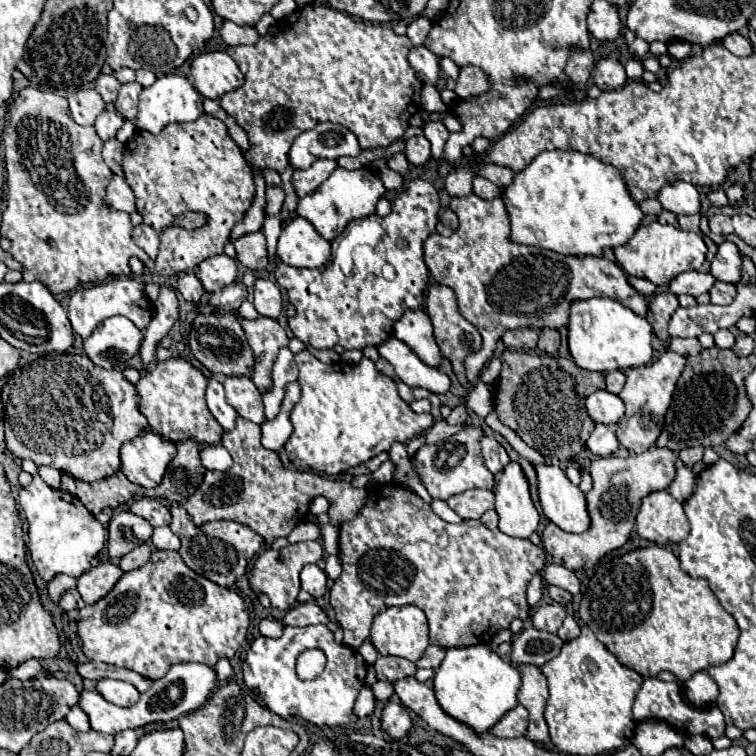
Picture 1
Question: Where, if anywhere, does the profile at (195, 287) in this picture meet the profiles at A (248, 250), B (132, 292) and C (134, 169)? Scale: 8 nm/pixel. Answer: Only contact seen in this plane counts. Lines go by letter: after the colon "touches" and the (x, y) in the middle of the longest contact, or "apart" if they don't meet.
A: apart
B: apart
C: touches (186, 270)

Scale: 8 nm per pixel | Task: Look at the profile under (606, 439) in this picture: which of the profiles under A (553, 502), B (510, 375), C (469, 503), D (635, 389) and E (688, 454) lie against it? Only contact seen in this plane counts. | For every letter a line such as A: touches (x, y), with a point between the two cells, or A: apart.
A: apart
B: touches (590, 434)
C: apart
D: touches (617, 436)
E: apart

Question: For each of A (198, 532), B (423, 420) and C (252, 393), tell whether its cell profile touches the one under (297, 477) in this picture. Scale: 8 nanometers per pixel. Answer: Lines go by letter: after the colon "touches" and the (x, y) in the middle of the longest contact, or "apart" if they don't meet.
A: touches (223, 519)
B: touches (315, 471)
C: touches (248, 420)

